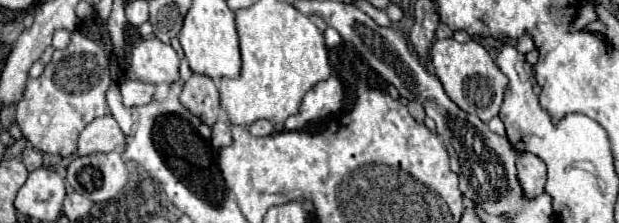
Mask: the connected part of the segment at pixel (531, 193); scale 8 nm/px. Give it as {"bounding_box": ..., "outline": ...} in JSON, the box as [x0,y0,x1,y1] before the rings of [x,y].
{"bounding_box":[516,153,546,199],"outline":[[[520,153],[516,159],[518,181],[526,199],[534,199],[544,193],[546,183],[546,165],[532,153]]]}

